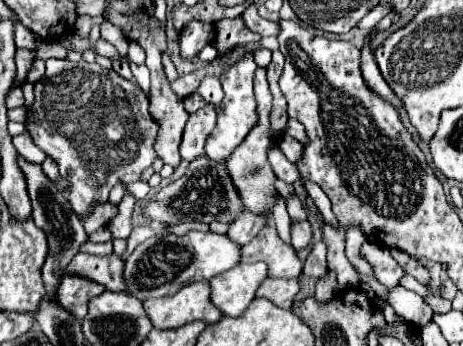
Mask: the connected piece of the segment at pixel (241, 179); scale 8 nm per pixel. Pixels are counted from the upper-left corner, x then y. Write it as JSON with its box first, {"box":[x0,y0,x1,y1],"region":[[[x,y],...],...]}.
{"box":[226,68,280,214],"region":[[[256,68],[256,74],[254,74],[254,96],[256,96],[256,112],[258,112],[258,124],[248,132],[246,140],[232,152],[232,156],[226,160],[226,166],[228,166],[228,172],[234,180],[234,186],[238,188],[240,196],[242,196],[242,202],[246,206],[246,210],[250,212],[256,212],[256,214],[266,214],[270,212],[272,204],[274,204],[274,194],[276,194],[276,188],[274,188],[274,172],[266,160],[266,150],[270,146],[274,146],[280,138],[280,134],[276,134],[272,128],[270,128],[270,122],[268,122],[268,112],[272,108],[272,94],[268,90],[268,82],[266,82],[266,70],[264,68]]]}

